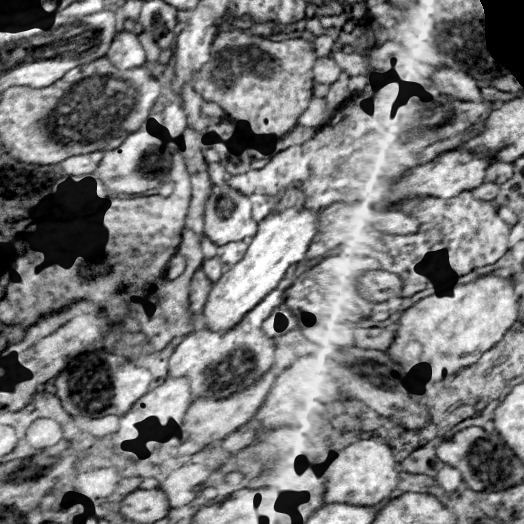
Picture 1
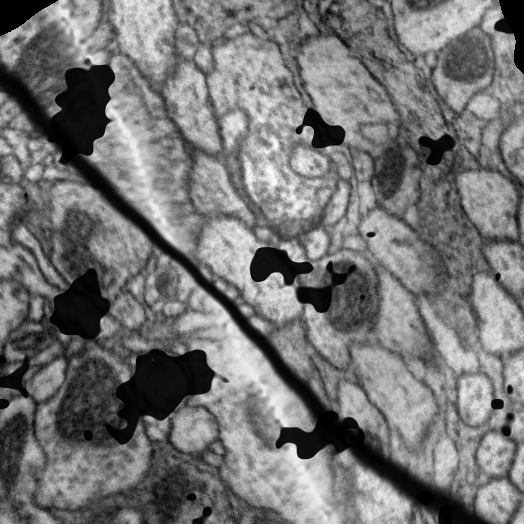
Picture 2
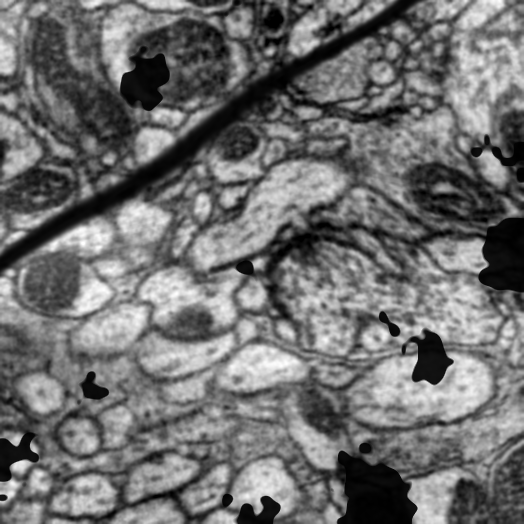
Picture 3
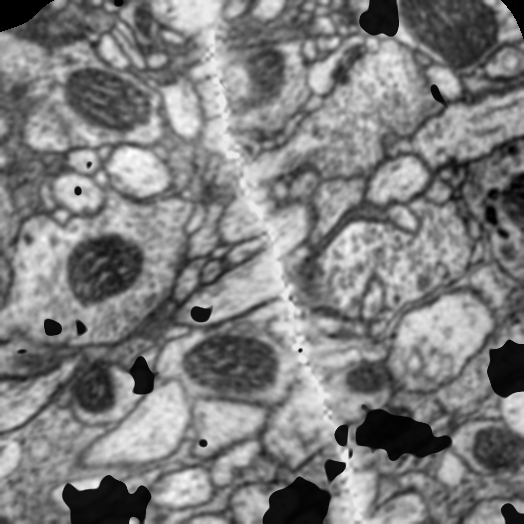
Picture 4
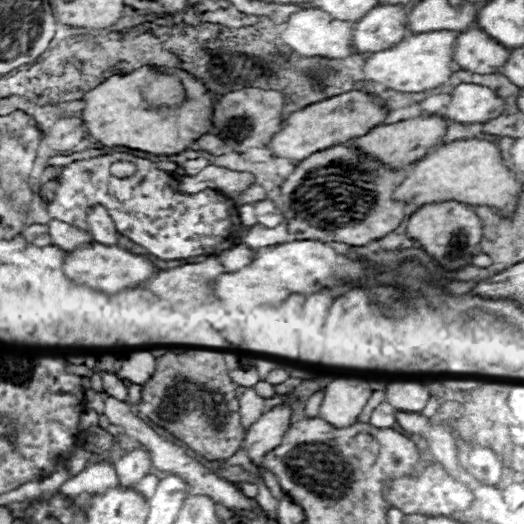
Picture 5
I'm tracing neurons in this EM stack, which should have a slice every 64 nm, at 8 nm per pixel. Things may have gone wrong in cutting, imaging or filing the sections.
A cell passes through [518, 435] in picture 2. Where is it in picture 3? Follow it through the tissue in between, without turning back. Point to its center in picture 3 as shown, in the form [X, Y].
[38, 483]

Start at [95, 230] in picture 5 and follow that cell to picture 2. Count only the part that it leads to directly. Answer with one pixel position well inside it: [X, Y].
[232, 127]

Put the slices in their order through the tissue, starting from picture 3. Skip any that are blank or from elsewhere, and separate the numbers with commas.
3, 1, 2, 4, 5

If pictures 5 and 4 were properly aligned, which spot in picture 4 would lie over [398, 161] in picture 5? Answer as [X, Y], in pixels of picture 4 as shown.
[200, 415]

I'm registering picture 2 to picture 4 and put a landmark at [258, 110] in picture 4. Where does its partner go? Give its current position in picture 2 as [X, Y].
[132, 250]

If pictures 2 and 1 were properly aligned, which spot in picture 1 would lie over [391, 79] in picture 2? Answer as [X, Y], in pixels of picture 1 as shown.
[470, 384]

